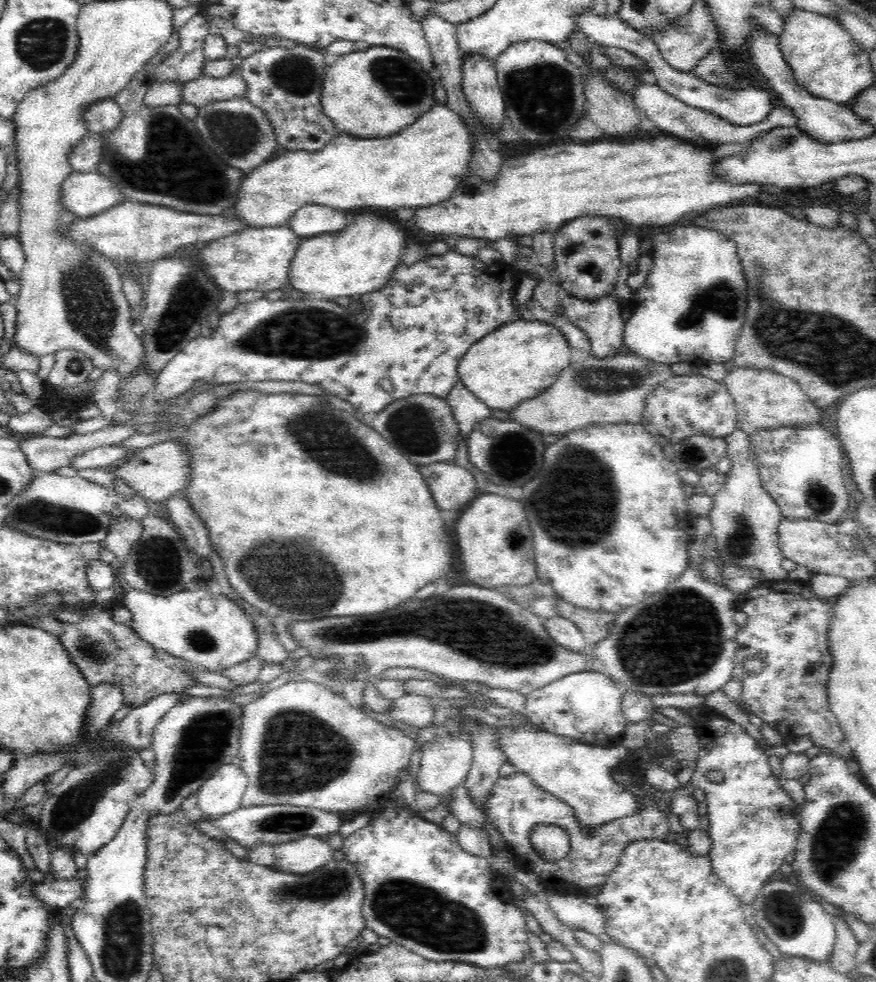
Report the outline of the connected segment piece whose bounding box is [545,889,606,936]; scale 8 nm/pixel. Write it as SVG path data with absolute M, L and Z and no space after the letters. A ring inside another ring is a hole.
M547 889L545 892L546 901L552 907L552 911L572 930L580 928L596 936L606 934L606 913L600 907L586 904L580 896L566 892L553 894Z

